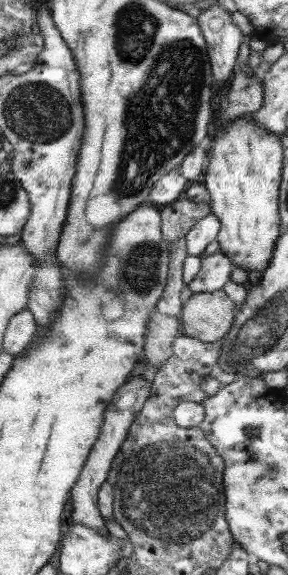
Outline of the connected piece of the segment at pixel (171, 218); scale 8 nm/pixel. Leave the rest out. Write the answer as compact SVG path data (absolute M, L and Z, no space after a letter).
M183 199L161 209L161 232L169 244L186 237L192 229L211 213L210 204Z

